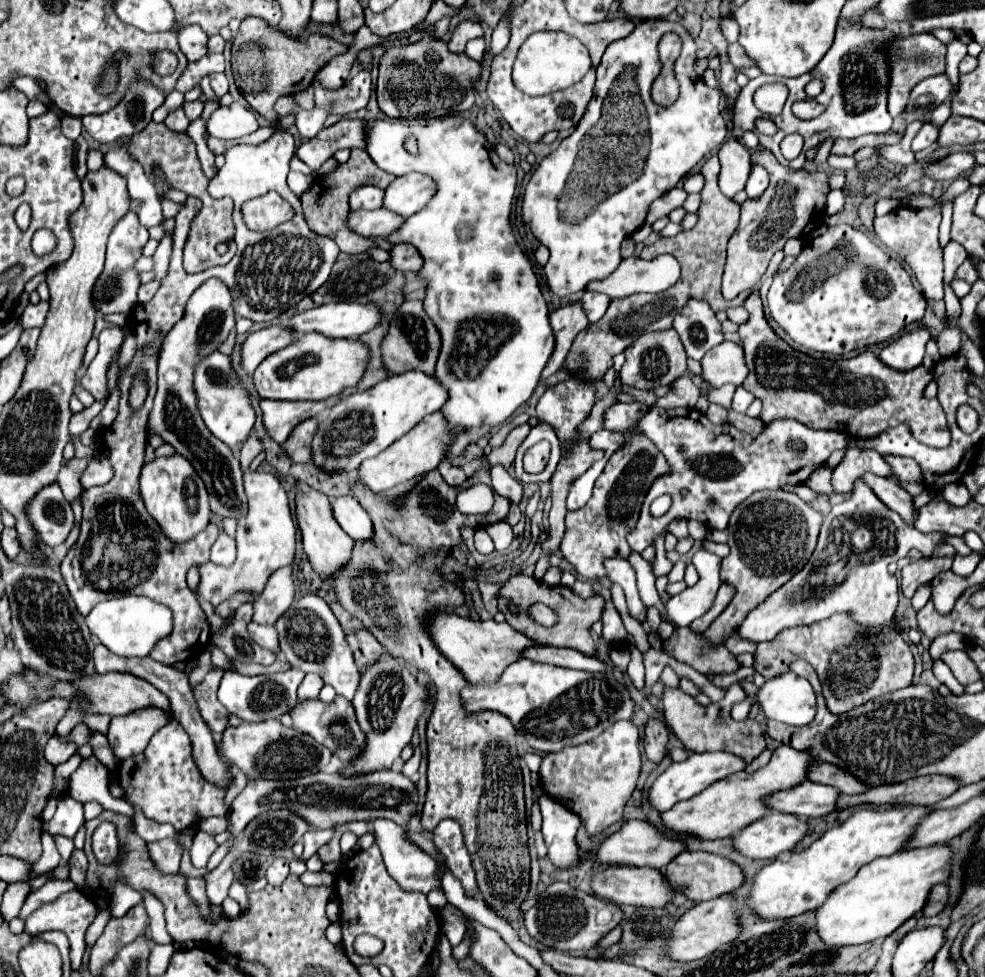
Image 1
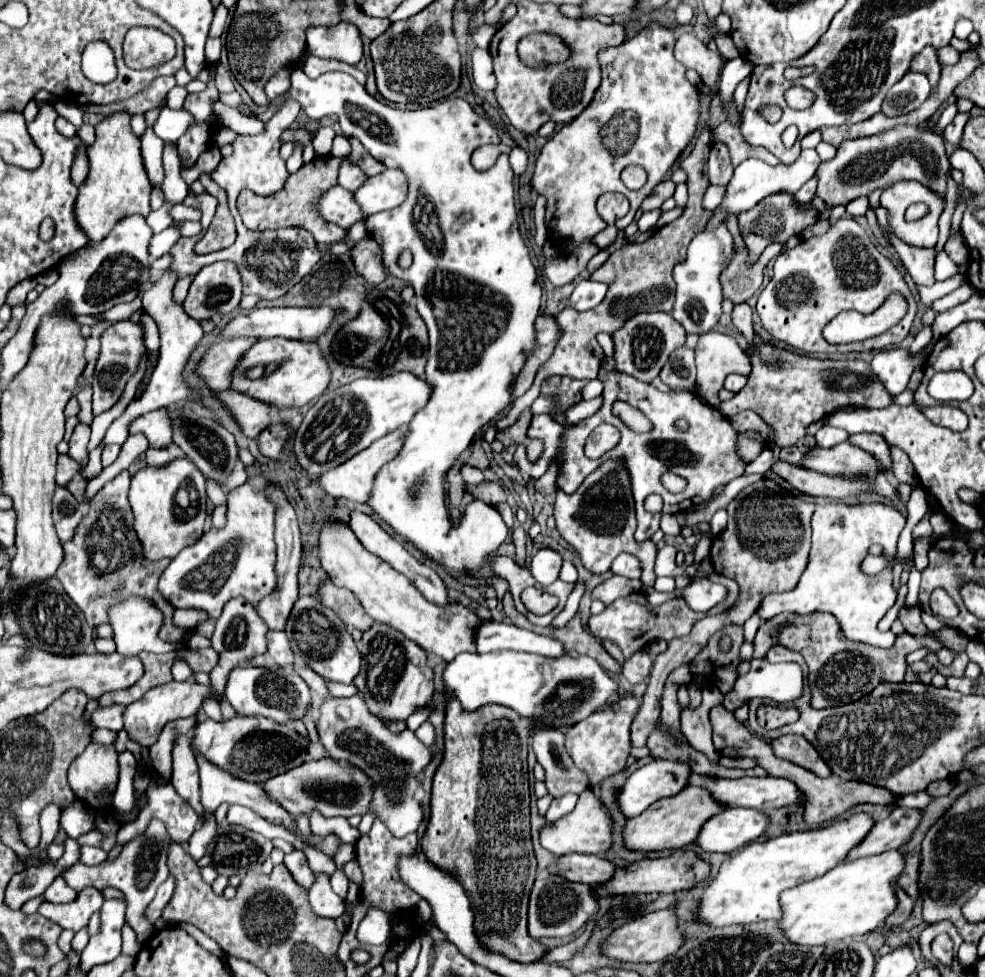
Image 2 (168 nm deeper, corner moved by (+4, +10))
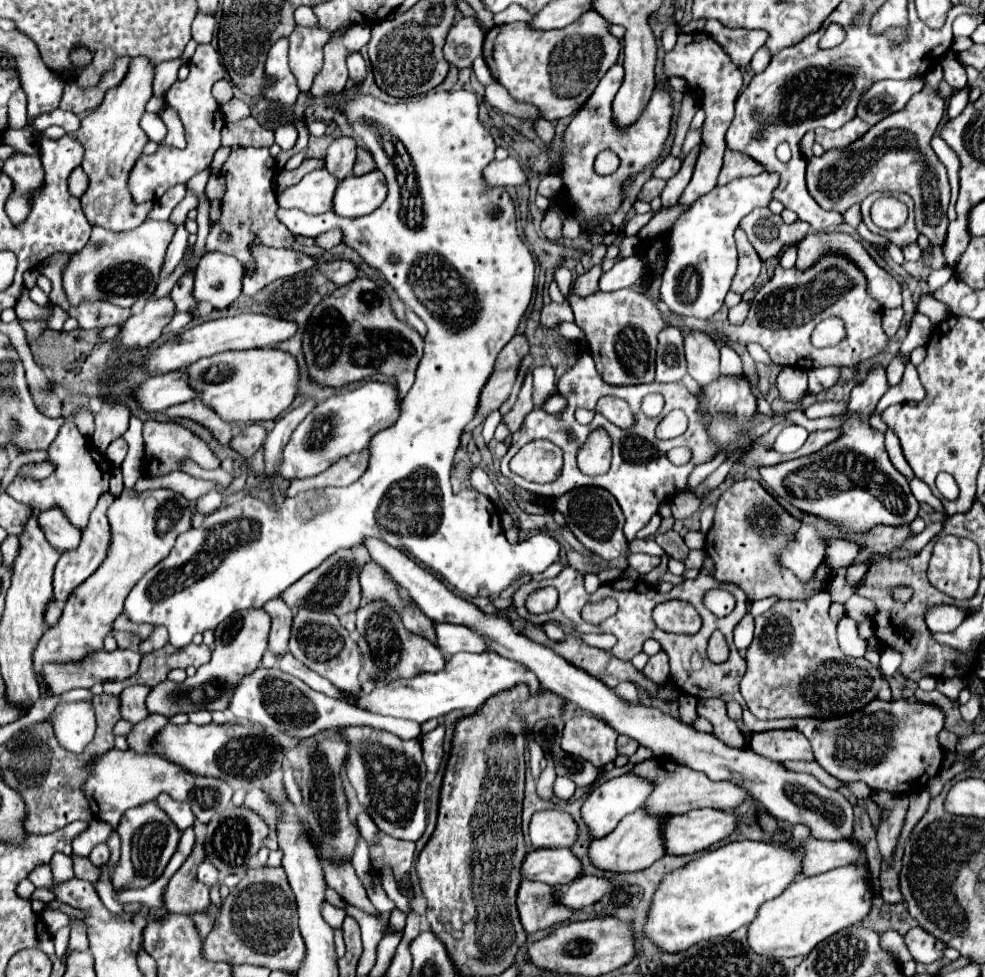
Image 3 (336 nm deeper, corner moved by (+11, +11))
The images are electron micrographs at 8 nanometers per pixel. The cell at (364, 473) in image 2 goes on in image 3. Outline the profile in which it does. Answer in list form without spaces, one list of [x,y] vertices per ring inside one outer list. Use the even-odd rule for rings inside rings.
[[[366,449],[360,453],[352,453],[348,457],[342,457],[340,461],[336,461],[336,465],[330,465],[324,473],[312,477],[312,479],[296,479],[290,481],[288,489],[286,489],[286,497],[294,497],[300,491],[308,491],[308,489],[322,489],[322,487],[346,487],[350,483],[354,483],[368,467],[368,453]]]

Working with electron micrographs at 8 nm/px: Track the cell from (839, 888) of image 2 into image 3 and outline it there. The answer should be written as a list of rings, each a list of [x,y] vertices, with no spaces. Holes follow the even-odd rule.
[[[854,863],[814,877],[800,877],[788,885],[776,899],[760,905],[756,919],[748,925],[748,945],[754,953],[768,959],[806,957],[820,941],[830,935],[858,925],[870,911],[872,893],[864,879],[864,865]]]

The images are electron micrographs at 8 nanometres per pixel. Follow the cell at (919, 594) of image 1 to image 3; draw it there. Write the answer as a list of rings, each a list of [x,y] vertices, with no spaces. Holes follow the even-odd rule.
[[[932,605],[926,607],[924,611],[924,623],[928,625],[928,629],[932,633],[938,631],[954,631],[964,619],[966,619],[968,611],[956,605]]]

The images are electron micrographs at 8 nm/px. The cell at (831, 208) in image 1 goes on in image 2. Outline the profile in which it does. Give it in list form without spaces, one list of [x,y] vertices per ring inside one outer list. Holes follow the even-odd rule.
[[[861,196],[846,205],[846,211],[853,217],[864,216],[869,208],[867,196]]]

